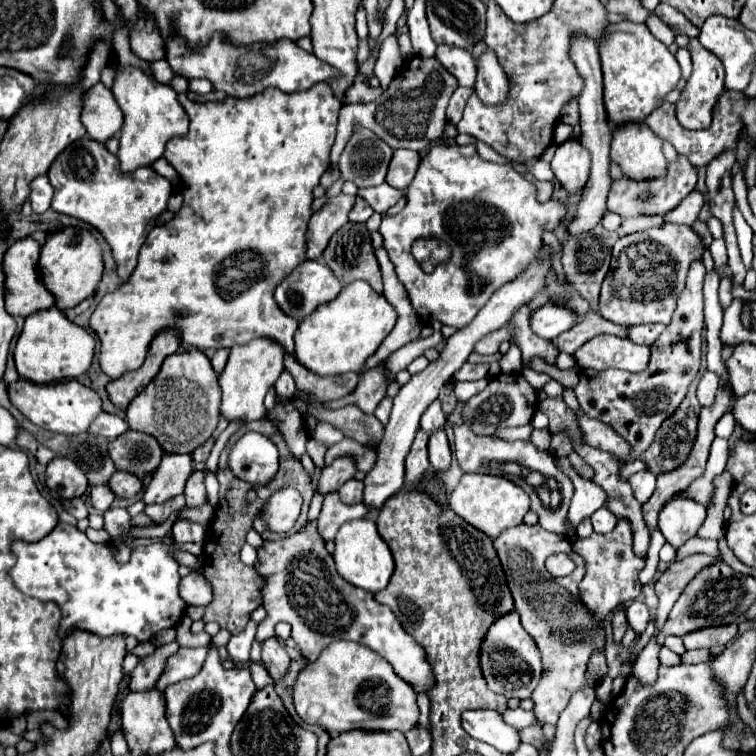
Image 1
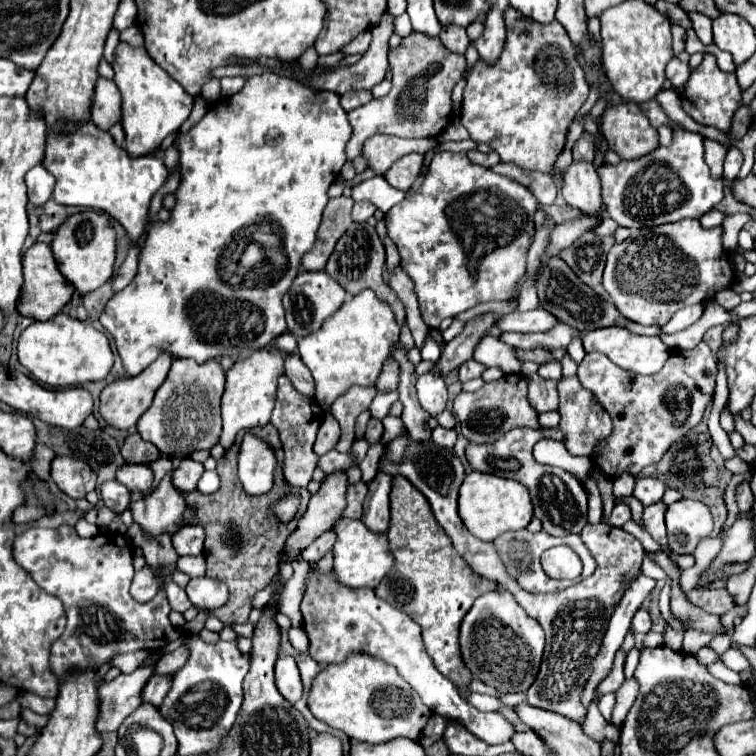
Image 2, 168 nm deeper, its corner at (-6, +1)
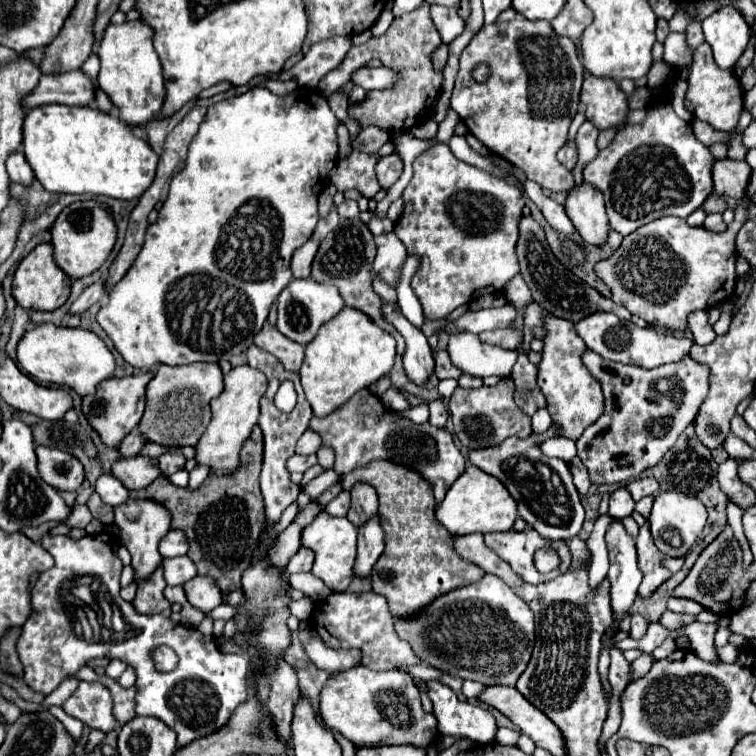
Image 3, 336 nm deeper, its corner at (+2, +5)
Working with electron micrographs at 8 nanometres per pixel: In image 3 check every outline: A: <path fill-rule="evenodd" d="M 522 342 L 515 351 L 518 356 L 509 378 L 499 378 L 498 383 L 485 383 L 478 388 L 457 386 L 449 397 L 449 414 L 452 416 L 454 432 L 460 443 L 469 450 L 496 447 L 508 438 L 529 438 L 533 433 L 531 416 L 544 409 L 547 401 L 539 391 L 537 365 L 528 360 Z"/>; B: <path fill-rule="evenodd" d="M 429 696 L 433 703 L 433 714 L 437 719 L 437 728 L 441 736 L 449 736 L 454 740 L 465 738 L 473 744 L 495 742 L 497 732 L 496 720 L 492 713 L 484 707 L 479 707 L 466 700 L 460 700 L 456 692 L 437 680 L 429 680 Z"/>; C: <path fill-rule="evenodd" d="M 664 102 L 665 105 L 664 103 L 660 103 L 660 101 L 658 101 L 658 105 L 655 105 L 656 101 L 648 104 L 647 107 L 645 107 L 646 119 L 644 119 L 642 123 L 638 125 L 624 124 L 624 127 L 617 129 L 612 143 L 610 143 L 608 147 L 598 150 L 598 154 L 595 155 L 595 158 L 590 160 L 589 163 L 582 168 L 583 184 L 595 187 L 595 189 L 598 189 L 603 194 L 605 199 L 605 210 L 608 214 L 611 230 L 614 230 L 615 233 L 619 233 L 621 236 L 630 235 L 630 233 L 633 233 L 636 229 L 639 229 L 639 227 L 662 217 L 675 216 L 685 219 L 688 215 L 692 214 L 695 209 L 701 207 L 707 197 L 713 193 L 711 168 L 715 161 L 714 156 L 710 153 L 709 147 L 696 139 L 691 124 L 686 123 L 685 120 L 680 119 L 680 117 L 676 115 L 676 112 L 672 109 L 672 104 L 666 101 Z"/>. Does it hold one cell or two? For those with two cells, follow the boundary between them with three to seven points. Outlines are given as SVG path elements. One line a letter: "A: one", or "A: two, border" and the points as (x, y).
A: two, border (509, 377), (514, 386), (513, 401), (524, 413), (530, 416)
B: one
C: one

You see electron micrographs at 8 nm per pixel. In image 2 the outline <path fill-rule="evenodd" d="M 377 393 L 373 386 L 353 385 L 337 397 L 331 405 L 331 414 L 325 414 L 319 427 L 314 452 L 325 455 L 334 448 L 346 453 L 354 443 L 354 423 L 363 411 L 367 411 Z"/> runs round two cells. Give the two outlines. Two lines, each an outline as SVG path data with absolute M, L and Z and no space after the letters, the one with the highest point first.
M353 385L337 397L331 405L333 419L338 421L341 428L341 436L338 444L339 452L346 453L354 443L354 423L363 411L367 411L377 393L373 386Z
M325 414L315 439L314 452L321 456L338 448L340 436L341 428L338 421L333 419L332 414Z

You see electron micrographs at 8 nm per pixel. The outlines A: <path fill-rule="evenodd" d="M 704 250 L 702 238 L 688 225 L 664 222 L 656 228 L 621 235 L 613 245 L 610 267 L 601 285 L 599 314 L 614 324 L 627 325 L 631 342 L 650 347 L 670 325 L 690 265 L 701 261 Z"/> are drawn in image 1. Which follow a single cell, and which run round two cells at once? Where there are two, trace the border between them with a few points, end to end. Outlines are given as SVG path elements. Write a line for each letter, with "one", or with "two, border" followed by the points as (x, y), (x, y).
A: two, border (666, 325), (660, 322), (648, 322), (629, 327)

